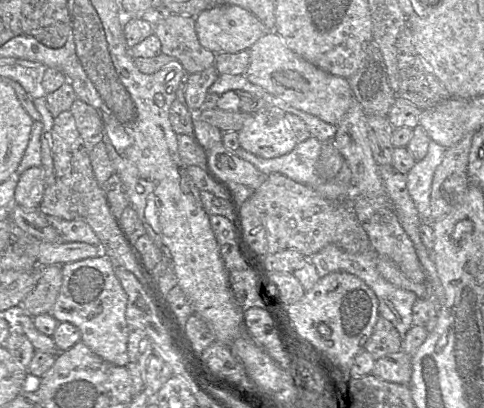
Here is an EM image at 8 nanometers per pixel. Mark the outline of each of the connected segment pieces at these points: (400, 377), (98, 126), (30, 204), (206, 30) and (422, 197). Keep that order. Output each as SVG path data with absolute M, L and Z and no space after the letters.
M402 350L388 354L375 361L371 374L388 382L409 386L412 375L411 357Z
M76 98L71 109L75 124L80 133L84 146L90 152L93 147L103 140L103 122L98 112L89 104Z
M41 166L26 169L15 188L14 203L26 210L39 208L44 194L45 182Z
M238 5L210 6L195 17L195 22L201 45L216 55L250 50L268 32L264 24L254 14Z
M430 140L426 156L417 161L405 175L407 191L415 204L422 223L429 223L432 179L445 151L445 147Z

